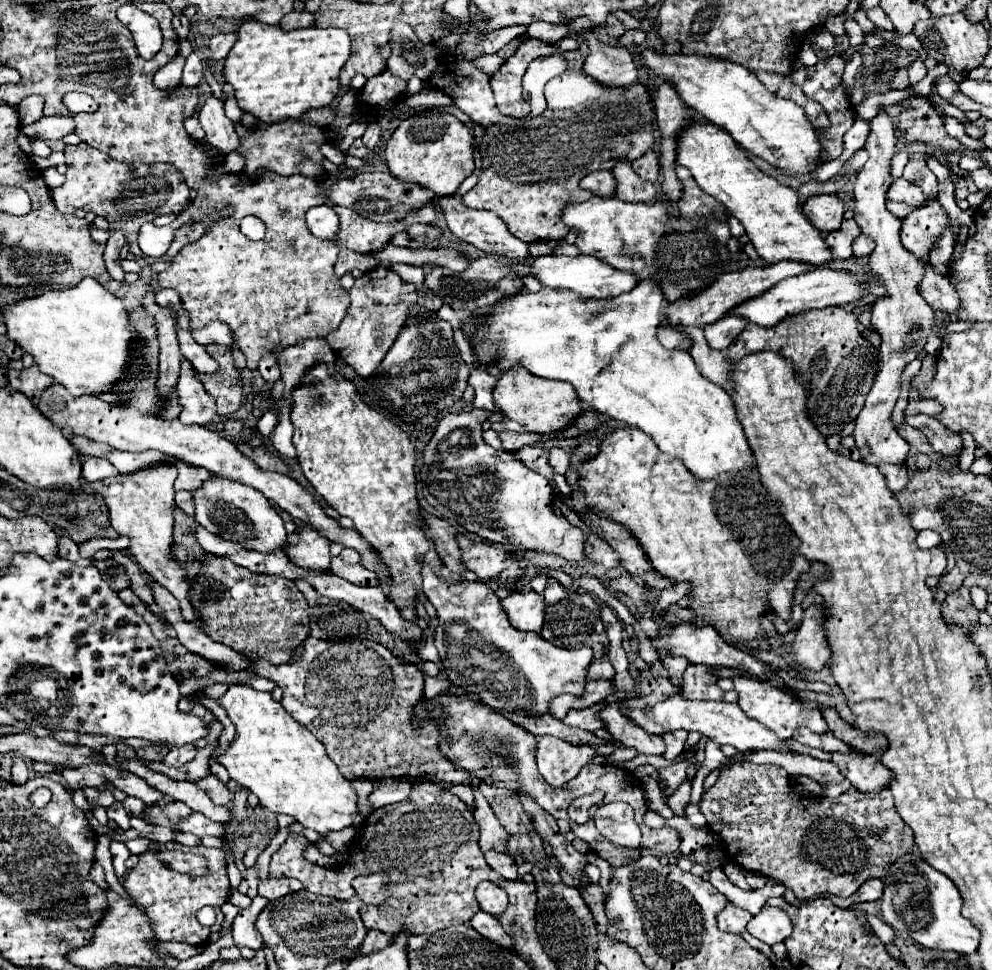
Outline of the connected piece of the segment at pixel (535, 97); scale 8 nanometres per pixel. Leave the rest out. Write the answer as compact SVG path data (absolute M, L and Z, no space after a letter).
M559 54L535 58L525 76L523 76L523 98L531 104L533 116L539 116L545 110L545 96L543 96L543 86L563 74L567 70L567 62Z

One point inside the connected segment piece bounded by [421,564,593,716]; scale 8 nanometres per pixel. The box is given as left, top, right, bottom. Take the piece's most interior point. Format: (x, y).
(511, 670)

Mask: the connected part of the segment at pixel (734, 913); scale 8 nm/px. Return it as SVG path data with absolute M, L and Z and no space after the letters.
M731 902L725 906L725 910L721 912L721 916L717 916L717 924L719 924L719 930L723 932L731 932L731 934L743 934L747 930L747 922L751 920L753 916L743 910L743 908L737 908L733 906Z

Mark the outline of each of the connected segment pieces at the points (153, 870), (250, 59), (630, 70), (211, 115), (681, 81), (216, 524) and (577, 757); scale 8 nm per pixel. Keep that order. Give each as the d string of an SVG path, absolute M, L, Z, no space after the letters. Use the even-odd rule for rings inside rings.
M169 841L161 844L155 850L147 850L139 854L139 864L129 870L127 874L127 892L129 896L141 904L151 920L151 928L157 936L157 940L167 940L167 942L185 942L193 946L201 946L207 942L209 934L219 930L221 924L215 924L211 928L205 928L197 922L197 910L203 906L213 906L221 908L221 904L227 902L229 898L229 878L227 878L227 862L225 862L225 853L219 848L207 848L196 846L186 848L175 841ZM164 850L197 852L203 854L209 864L207 864L207 874L203 876L191 876L191 874L179 874L167 864L159 860L159 854Z
M245 20L237 28L237 42L225 60L225 82L235 90L243 112L273 124L299 118L311 108L329 106L339 92L339 70L351 54L349 34L343 28L283 30L257 20Z
M585 32L581 38L589 42L590 50L583 72L587 72L593 80L609 88L627 88L637 82L637 68L633 64L633 56L625 48L609 46L607 42L595 38L595 32Z
M205 94L203 106L197 112L197 118L205 130L209 144L217 146L221 152L229 154L237 148L239 136L235 134L235 124L225 116L223 102L213 94Z
M651 48L643 50L643 64L657 78L669 82L679 98L701 118L725 128L733 140L747 152L783 168L791 174L815 170L821 156L821 144L805 112L791 100L773 96L753 72L725 58L699 54L665 54Z
M213 476L203 488L193 492L195 500L195 522L225 540L241 544L245 550L255 550L261 554L271 554L285 548L287 532L281 516L271 508L267 498L251 486L243 486L219 476Z
M541 736L537 740L537 768L551 788L559 788L575 778L593 756L593 748L573 746L555 736Z

